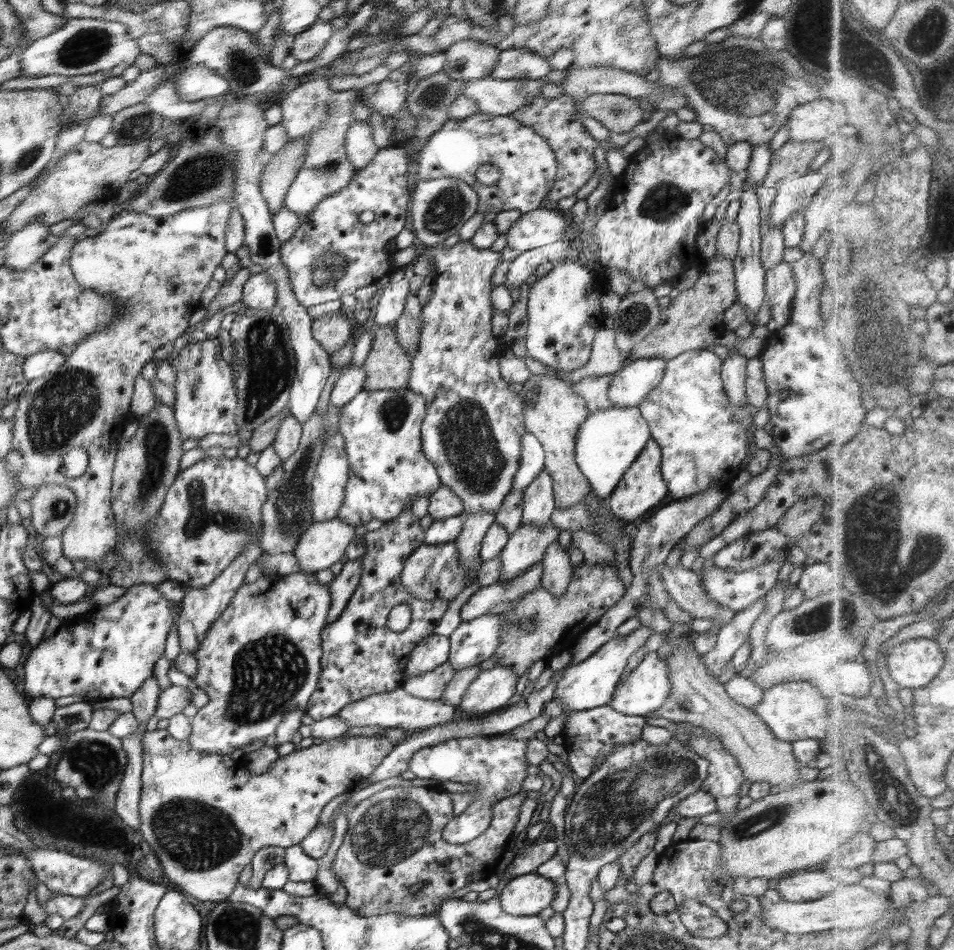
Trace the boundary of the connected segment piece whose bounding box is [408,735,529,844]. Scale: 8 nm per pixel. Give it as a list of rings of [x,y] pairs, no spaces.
[[[504,735],[457,737],[431,748],[421,748],[412,755],[408,770],[415,774],[415,778],[434,778],[439,788],[446,780],[476,785],[473,802],[444,827],[444,840],[452,844],[466,844],[474,840],[490,826],[493,804],[521,790],[522,781],[529,775],[528,742]]]

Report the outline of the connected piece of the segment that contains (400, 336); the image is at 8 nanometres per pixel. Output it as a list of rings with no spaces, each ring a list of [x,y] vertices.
[[[411,291],[406,306],[393,325],[396,331],[398,344],[412,356],[417,351],[421,333],[422,304],[418,301],[416,292]]]

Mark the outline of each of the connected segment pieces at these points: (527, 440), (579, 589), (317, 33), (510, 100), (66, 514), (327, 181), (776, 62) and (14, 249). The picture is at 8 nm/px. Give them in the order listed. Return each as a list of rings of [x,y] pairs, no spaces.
[[[527,430],[521,436],[521,450],[520,467],[514,475],[512,492],[524,492],[536,475],[545,469],[545,451],[532,431]]]
[[[584,562],[573,569],[568,589],[562,597],[552,596],[542,586],[526,593],[512,603],[513,610],[501,614],[503,625],[498,650],[492,656],[498,656],[496,665],[511,668],[519,678],[534,662],[549,662],[553,656],[569,650],[583,632],[622,599],[625,590],[616,567],[608,563],[588,565]]]
[[[316,20],[306,32],[294,36],[293,45],[290,47],[291,55],[299,62],[312,60],[326,47],[328,40],[332,37],[332,26],[330,22]]]
[[[540,79],[466,80],[463,95],[478,103],[478,110],[492,116],[512,115],[541,92]]]
[[[51,483],[40,485],[28,502],[32,512],[30,522],[44,537],[61,536],[73,522],[78,506],[70,488]]]
[[[326,74],[305,77],[280,103],[281,125],[288,132],[290,141],[304,139],[307,142],[304,164],[284,196],[284,207],[293,210],[303,221],[316,205],[327,196],[340,192],[348,186],[357,171],[345,151],[345,138],[352,117],[353,104],[360,100],[357,90],[336,92],[330,89]]]
[[[759,36],[726,37],[722,42],[706,47],[702,54],[693,58],[668,60],[661,57],[657,70],[660,72],[657,83],[670,90],[678,89],[689,102],[686,107],[696,111],[696,122],[702,126],[710,125],[728,147],[739,142],[749,142],[752,146],[768,143],[787,124],[787,116],[793,108],[822,96],[818,88],[809,83],[808,71],[801,65],[801,60],[786,50],[767,49]]]
[[[32,221],[19,231],[11,233],[5,250],[8,268],[26,270],[36,264],[41,256],[60,238],[52,235],[46,223]]]

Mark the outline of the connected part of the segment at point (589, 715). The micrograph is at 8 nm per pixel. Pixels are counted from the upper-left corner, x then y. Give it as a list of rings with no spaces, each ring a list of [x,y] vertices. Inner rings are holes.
[[[608,705],[597,706],[592,710],[574,710],[562,727],[564,746],[570,748],[570,765],[578,778],[588,778],[595,771],[596,758],[608,756],[616,746],[630,744],[641,737],[646,721],[644,716],[628,716]],[[566,728],[566,729],[565,729]]]

